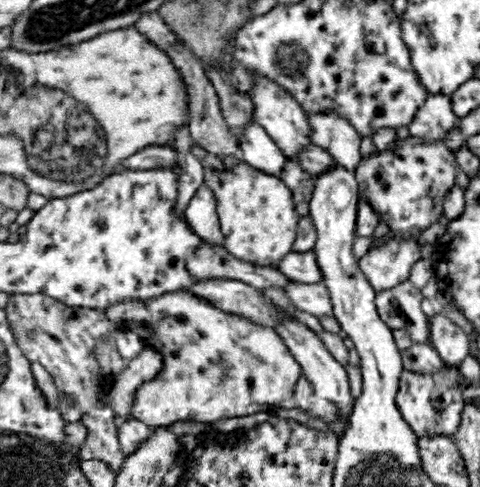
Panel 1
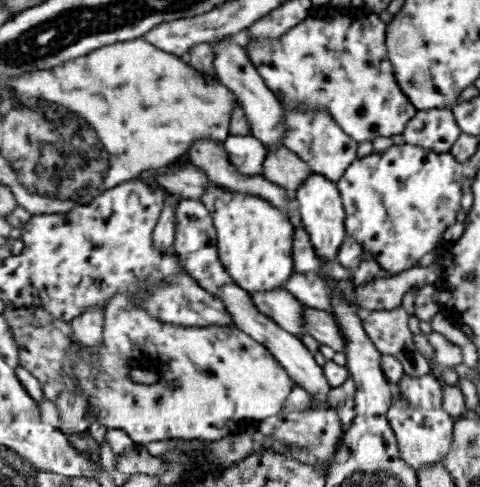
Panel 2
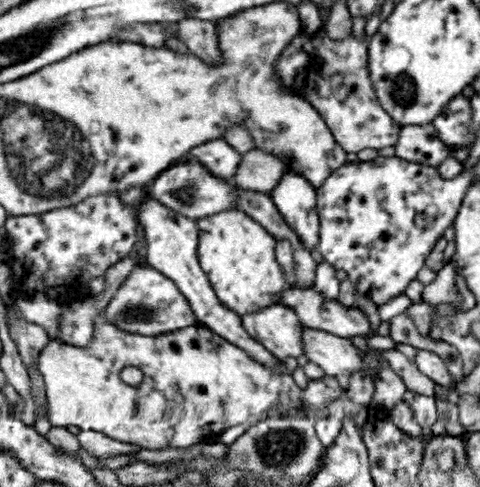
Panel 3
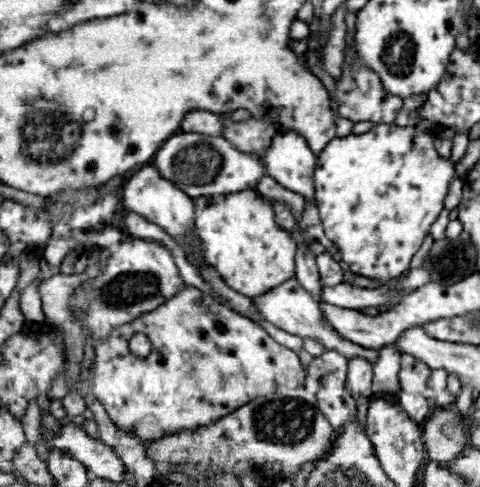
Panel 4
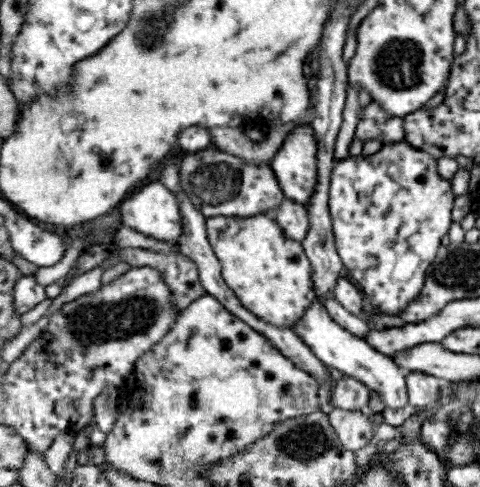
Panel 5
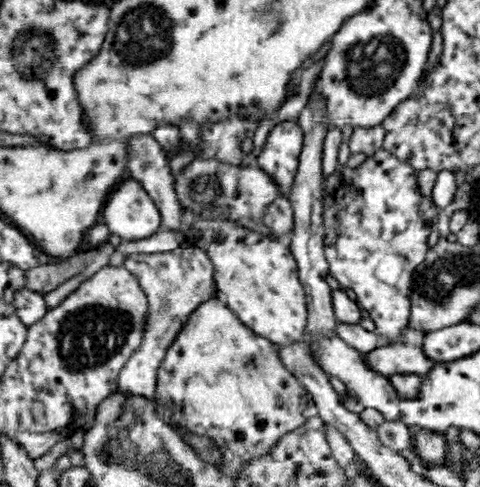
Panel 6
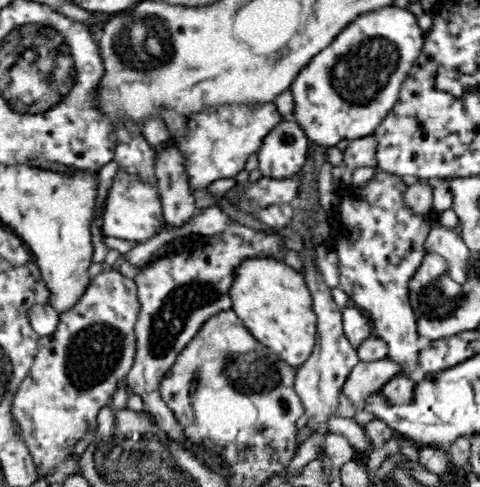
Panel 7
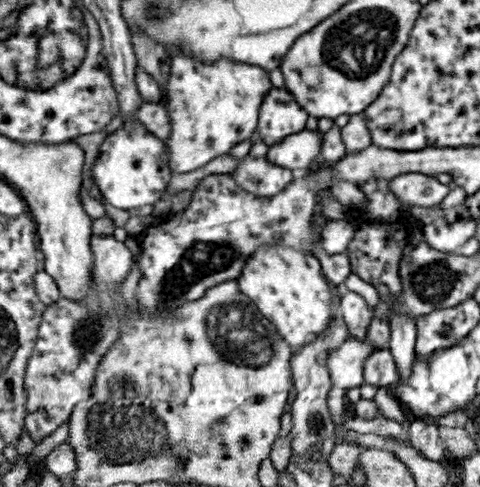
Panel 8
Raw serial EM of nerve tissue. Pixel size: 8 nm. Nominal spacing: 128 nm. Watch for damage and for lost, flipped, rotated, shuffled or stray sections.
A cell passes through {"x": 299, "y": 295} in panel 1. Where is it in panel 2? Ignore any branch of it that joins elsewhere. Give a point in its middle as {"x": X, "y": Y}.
{"x": 319, "y": 324}

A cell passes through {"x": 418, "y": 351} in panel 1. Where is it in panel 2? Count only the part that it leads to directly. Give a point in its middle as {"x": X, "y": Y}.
{"x": 425, "y": 392}

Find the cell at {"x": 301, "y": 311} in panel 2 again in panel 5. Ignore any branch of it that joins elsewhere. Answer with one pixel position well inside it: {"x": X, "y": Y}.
{"x": 330, "y": 341}

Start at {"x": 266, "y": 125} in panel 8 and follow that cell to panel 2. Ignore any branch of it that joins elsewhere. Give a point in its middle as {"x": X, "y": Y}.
{"x": 324, "y": 215}

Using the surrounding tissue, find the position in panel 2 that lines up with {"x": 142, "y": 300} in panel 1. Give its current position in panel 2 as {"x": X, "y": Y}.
{"x": 135, "y": 316}

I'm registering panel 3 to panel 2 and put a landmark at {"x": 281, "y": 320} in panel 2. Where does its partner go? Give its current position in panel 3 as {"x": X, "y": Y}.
{"x": 261, "y": 329}

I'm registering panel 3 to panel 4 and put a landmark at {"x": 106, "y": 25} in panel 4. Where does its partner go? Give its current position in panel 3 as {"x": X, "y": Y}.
{"x": 107, "y": 50}

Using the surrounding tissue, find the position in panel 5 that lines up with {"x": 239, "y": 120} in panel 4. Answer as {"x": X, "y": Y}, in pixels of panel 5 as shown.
{"x": 251, "y": 139}

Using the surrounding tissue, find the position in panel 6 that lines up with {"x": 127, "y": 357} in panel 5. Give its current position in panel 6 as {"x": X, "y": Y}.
{"x": 119, "y": 365}

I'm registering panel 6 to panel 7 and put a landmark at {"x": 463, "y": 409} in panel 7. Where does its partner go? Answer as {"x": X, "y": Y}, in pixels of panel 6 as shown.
{"x": 456, "y": 404}

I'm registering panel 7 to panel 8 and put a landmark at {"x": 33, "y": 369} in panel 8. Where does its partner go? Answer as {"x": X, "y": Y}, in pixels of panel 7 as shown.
{"x": 34, "y": 401}

